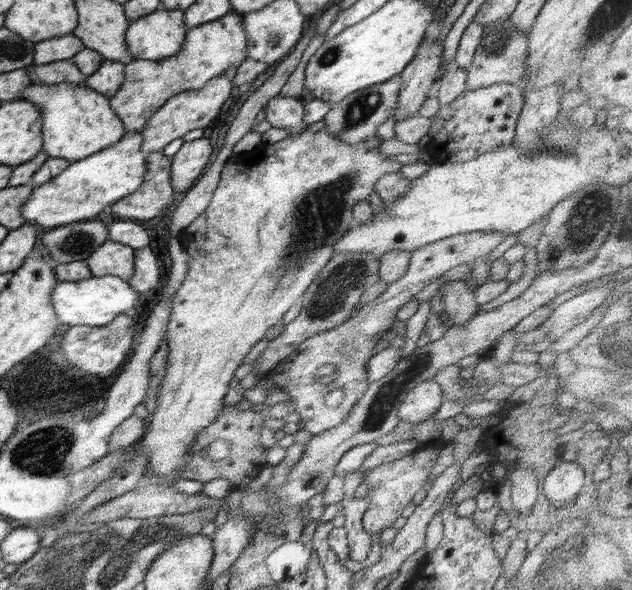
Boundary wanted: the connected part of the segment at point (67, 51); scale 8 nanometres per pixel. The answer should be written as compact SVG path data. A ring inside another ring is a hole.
M73 34L49 38L36 43L33 53L33 63L49 64L58 60L71 60L84 44Z

